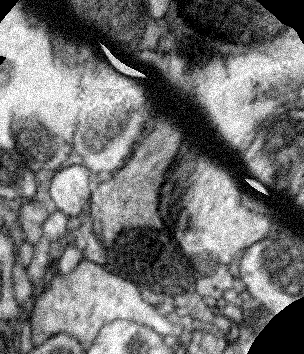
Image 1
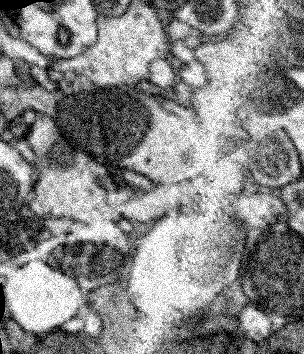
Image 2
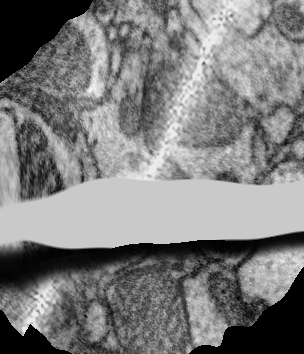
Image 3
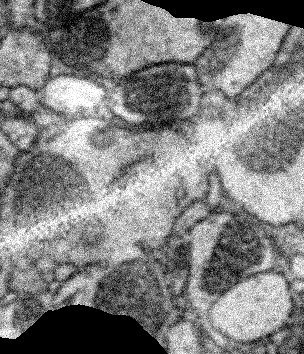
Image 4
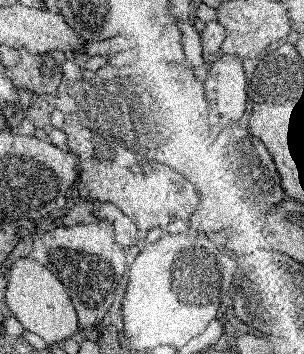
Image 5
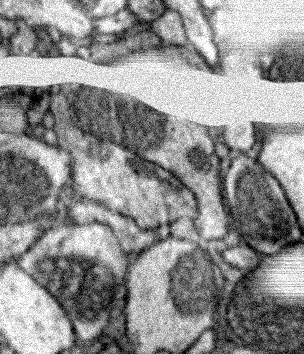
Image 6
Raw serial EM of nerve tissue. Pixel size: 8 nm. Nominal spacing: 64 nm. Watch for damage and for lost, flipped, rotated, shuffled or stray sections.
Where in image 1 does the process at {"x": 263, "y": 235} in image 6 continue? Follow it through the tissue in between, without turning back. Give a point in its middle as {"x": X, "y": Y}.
{"x": 103, "y": 129}

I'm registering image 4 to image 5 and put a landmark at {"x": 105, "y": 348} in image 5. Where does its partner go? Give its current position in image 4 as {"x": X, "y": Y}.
{"x": 301, "y": 247}

